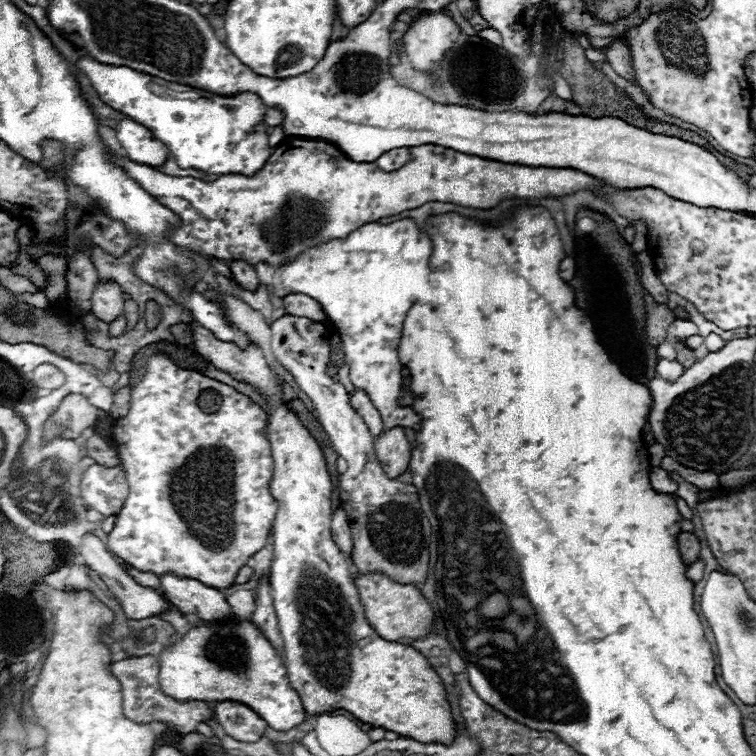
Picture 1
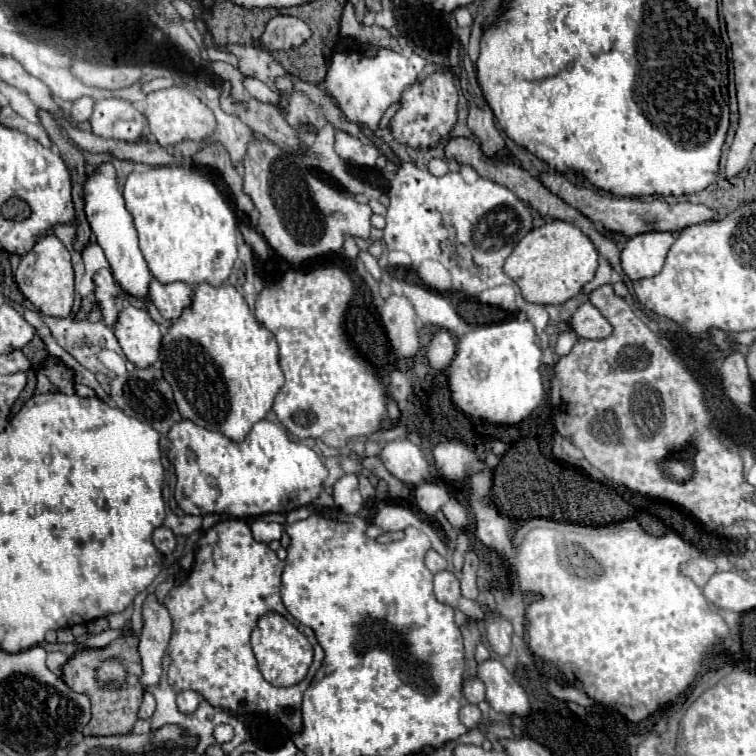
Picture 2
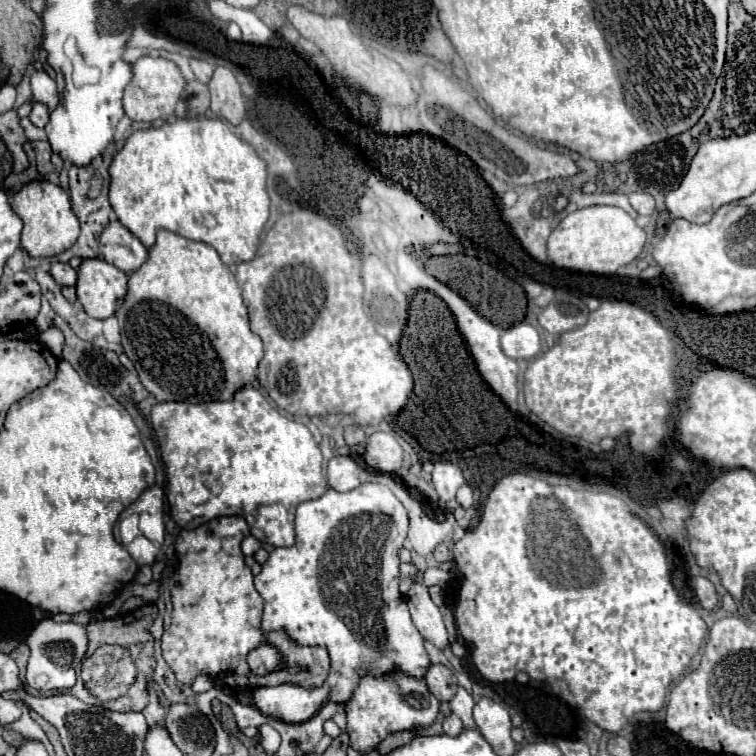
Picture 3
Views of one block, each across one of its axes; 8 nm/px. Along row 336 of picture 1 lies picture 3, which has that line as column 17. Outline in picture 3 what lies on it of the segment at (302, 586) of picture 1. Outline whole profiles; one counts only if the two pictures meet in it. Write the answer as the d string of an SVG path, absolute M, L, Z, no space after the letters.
M48 180L30 182L26 184L12 200L14 214L20 216L22 228L22 250L28 252L32 258L50 258L58 256L60 252L68 250L80 234L78 218L72 212L70 196L58 186Z

